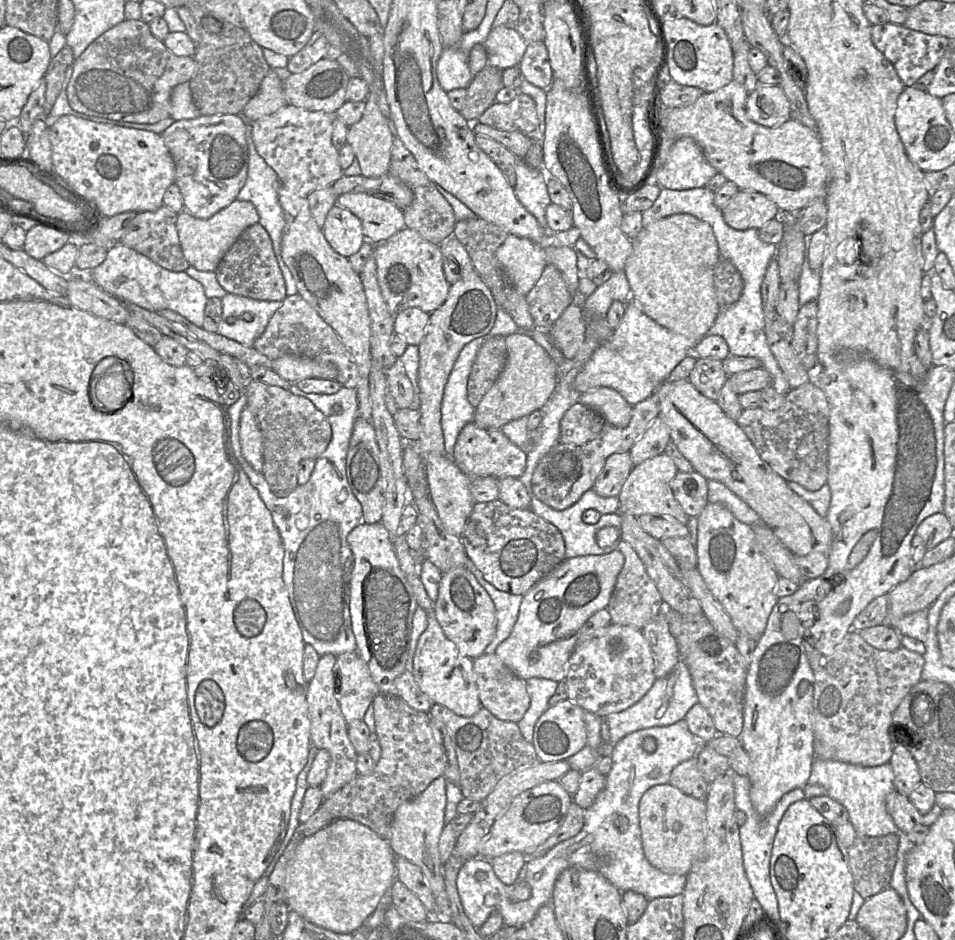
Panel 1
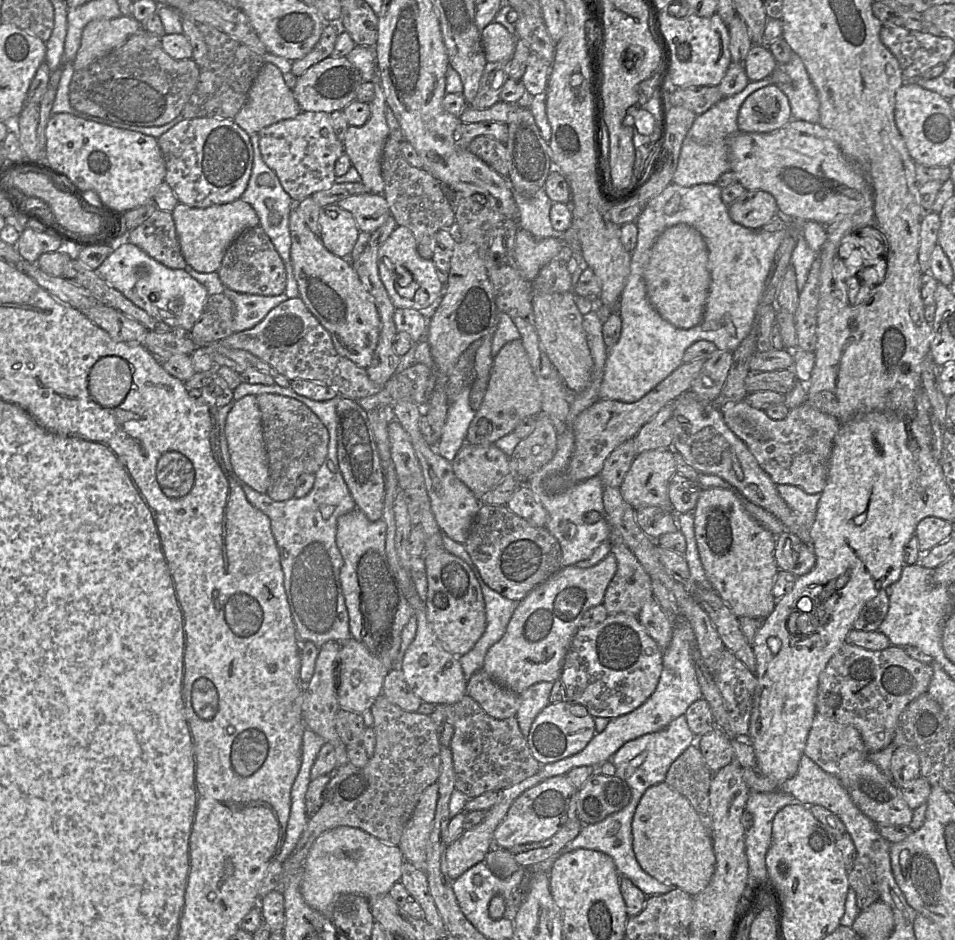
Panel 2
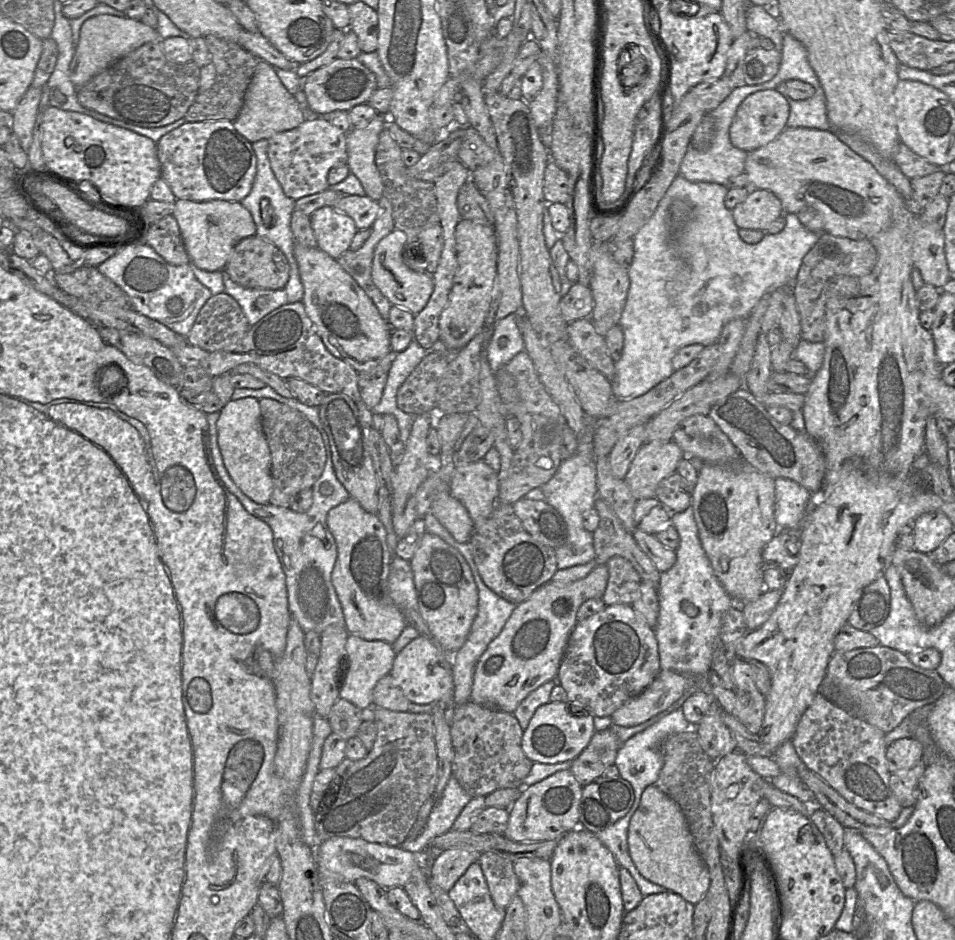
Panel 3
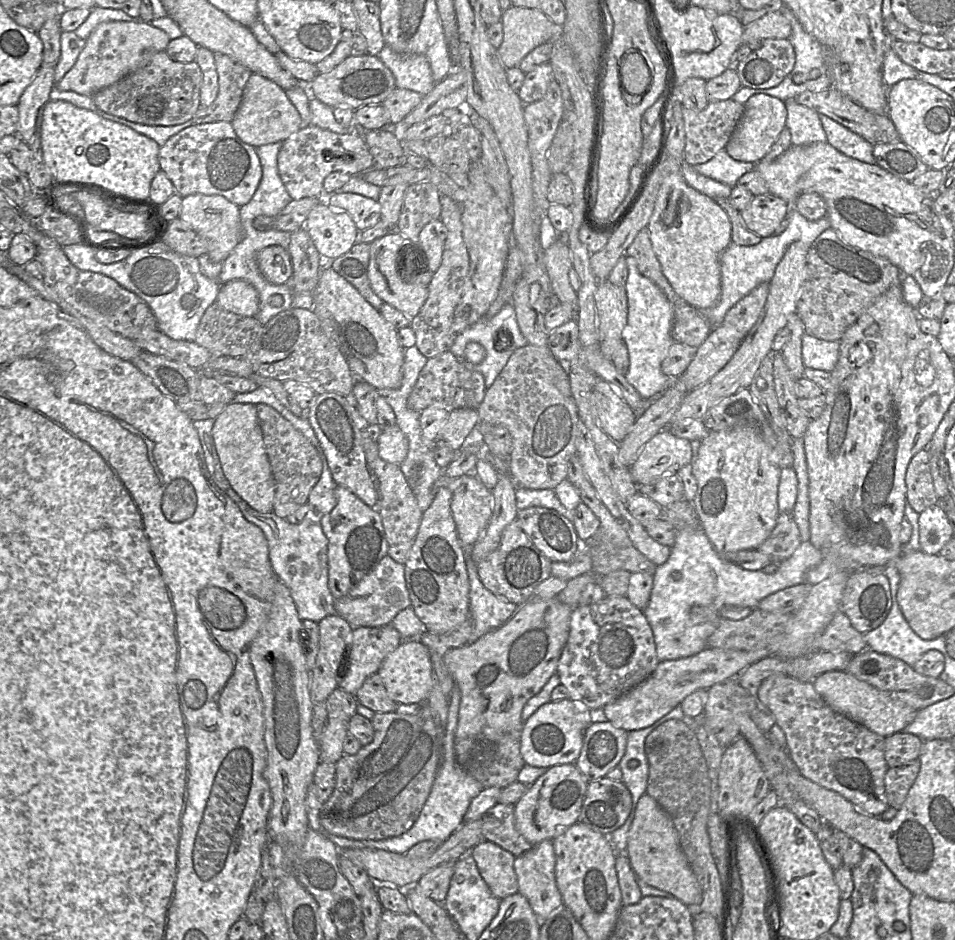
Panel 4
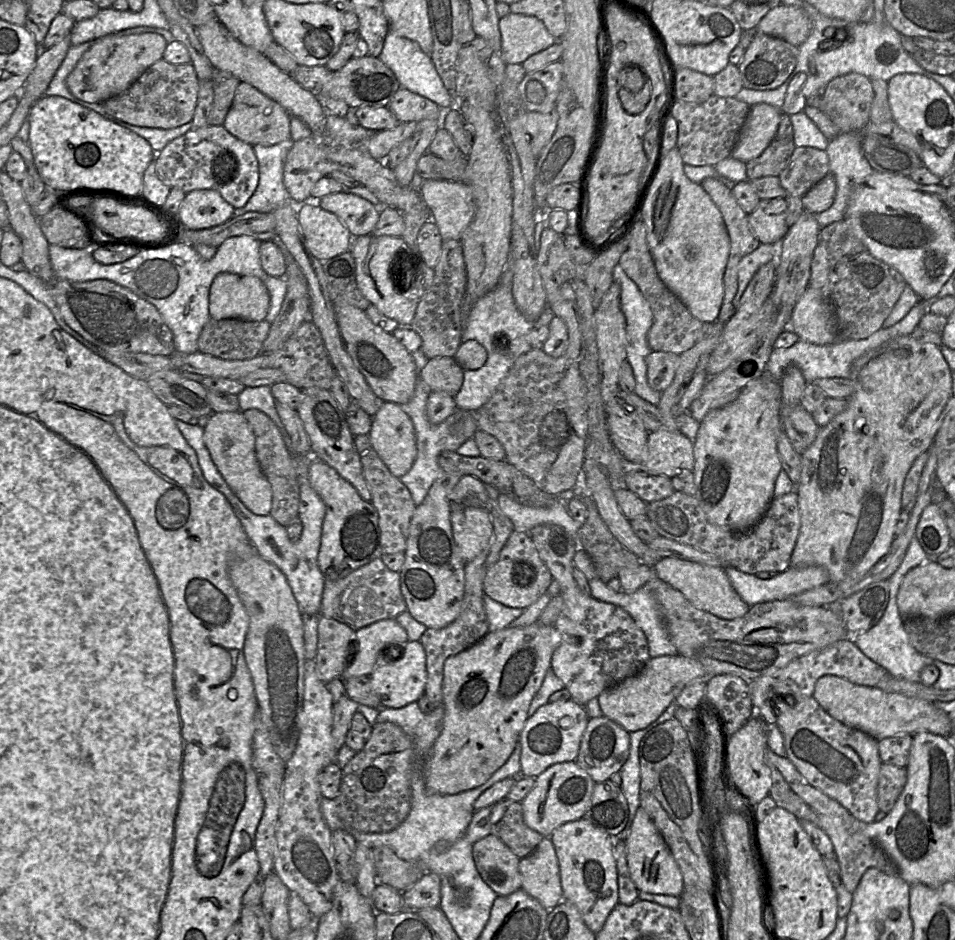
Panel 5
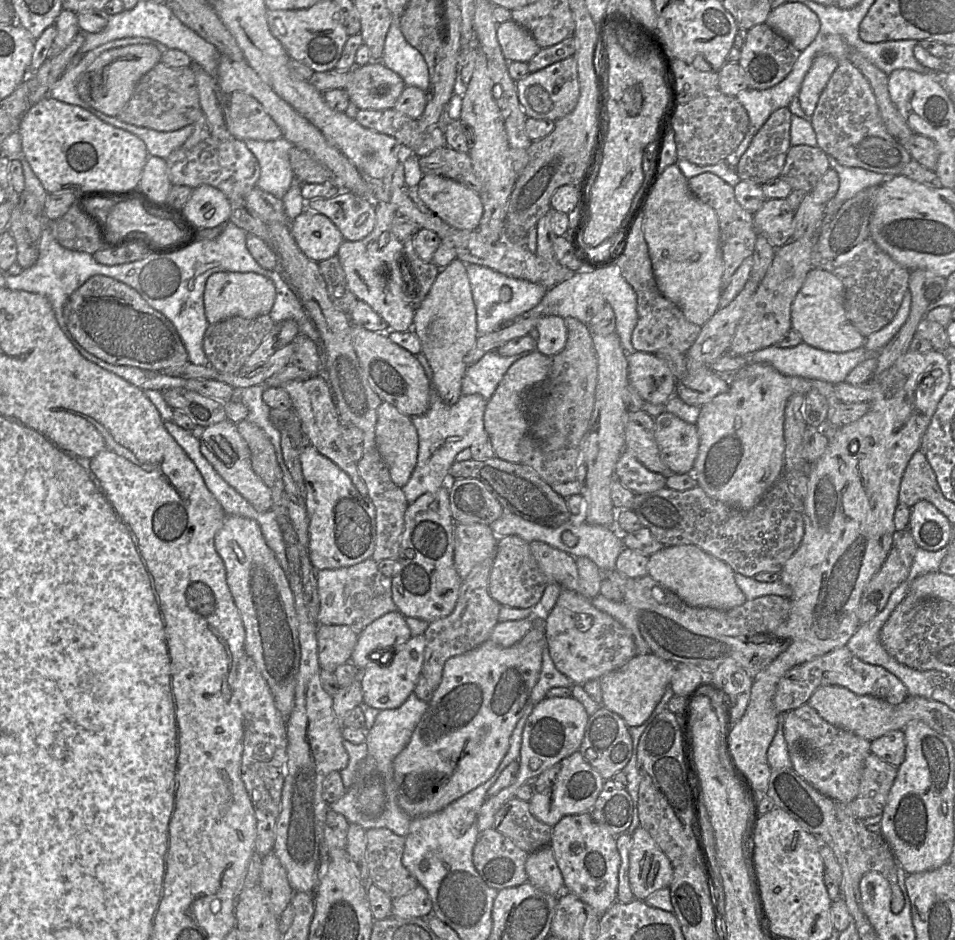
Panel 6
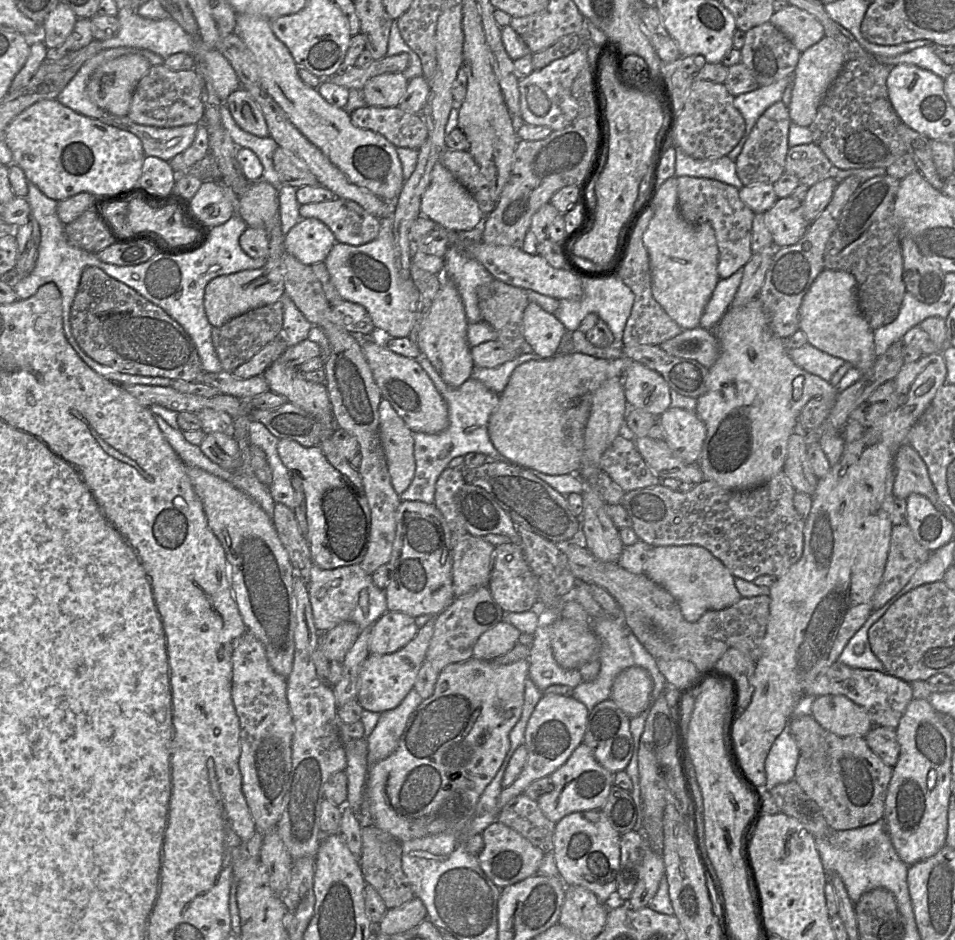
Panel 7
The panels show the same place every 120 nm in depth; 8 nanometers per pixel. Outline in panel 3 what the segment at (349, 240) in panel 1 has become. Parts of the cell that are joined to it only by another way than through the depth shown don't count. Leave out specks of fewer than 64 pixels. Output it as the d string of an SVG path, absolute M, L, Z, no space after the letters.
M324 206L310 215L318 248L334 259L350 249L358 228L354 220L333 206Z

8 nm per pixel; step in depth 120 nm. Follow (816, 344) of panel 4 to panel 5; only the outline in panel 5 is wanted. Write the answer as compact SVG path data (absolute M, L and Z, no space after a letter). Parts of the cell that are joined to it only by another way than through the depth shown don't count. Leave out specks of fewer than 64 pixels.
M919 300L901 321L889 328L881 328L864 339L840 339L836 343L829 345L815 345L799 339L791 347L775 348L772 350L766 364L765 374L781 383L786 368L794 365L801 370L807 384L812 384L821 378L848 378L852 364L857 358L867 351L878 348L890 339L910 335L917 328L922 316L929 312L928 308L929 302Z

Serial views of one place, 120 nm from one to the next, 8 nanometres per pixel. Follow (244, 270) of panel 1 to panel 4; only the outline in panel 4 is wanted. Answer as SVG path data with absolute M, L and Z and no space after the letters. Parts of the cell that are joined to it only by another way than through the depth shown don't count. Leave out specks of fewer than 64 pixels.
M271 245L260 250L257 263L262 276L272 284L287 284L292 277L291 257L287 249L280 245Z

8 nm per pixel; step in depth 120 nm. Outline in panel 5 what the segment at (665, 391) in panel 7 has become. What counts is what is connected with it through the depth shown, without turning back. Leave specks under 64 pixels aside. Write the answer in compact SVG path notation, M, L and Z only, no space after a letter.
M651 351L646 357L649 386L660 393L666 390L674 380L679 360L680 355L671 352Z

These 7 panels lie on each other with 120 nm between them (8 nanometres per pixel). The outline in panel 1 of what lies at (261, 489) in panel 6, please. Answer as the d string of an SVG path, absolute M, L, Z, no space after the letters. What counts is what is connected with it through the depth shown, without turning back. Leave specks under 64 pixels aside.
M246 406L241 412L239 436L243 457L255 471L262 472L262 435L253 413Z

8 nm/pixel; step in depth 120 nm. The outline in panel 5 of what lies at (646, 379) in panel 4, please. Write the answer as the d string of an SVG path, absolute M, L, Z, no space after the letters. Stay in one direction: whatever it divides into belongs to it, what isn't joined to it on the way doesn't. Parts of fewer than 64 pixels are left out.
M617 264L613 268L612 276L613 280L618 282L621 286L619 306L626 320L625 326L626 354L627 360L629 361L632 367L636 382L634 392L639 397L657 406L661 400L662 393L653 390L649 386L647 381L647 365L646 365L646 357L652 351L647 342L647 334L653 323L652 310L650 308L648 301L643 296L636 283L626 275L626 273L619 264Z

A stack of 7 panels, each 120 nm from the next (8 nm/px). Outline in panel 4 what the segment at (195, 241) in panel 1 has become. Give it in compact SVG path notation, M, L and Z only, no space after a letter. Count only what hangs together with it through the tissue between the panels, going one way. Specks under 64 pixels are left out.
M191 194L182 198L179 219L208 242L207 256L213 262L223 262L243 238L240 206L221 195Z

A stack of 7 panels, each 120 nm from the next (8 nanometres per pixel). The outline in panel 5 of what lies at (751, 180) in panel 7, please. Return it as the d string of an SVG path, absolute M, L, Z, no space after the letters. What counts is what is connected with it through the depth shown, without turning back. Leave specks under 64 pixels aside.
M782 112L775 137L760 156L746 162L749 180L765 176L779 176L795 149L790 115Z

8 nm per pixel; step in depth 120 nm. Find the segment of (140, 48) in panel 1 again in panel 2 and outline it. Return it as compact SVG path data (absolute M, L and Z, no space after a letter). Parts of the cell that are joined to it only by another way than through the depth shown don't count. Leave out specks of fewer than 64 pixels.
M143 27L141 30L131 35L124 43L122 43L120 46L112 50L107 55L97 59L92 64L90 64L89 66L87 66L82 70L74 71L69 86L69 101L71 106L76 110L92 116L97 116L100 118L104 118L114 122L118 122L121 124L128 124L132 126L159 127L171 122L173 119L175 119L181 114L185 104L187 103L188 99L190 98L191 94L196 88L198 78L199 78L199 72L200 69L192 58L182 59L182 60L173 59L163 50L161 44L161 37L149 33Z

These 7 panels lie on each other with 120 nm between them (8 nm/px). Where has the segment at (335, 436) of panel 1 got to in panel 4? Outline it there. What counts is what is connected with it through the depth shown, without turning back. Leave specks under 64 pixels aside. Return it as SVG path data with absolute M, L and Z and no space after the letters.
M258 386L252 392L236 394L232 402L255 405L264 403L271 406L311 442L321 458L323 464L322 473L318 482L309 493L306 503L308 505L308 512L301 523L291 524L287 519L278 517L274 512L260 513L254 510L232 489L223 473L212 437L215 419L207 418L205 420L193 421L193 426L198 433L203 449L206 467L214 483L237 505L244 517L259 527L264 533L268 543L271 566L278 579L290 590L300 619L302 621L312 620L319 623L325 617L336 614L336 599L329 588L328 539L322 529L322 518L330 513L337 504L335 489L338 485L333 480L324 451L307 417L295 416L278 401L269 389L261 386Z

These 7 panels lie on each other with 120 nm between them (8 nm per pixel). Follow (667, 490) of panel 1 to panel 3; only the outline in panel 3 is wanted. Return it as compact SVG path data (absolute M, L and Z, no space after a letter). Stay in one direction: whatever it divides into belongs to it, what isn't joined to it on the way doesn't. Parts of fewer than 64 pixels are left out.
M673 440L667 443L646 442L634 457L624 478L634 498L655 498L660 482L677 472L679 462L685 457Z

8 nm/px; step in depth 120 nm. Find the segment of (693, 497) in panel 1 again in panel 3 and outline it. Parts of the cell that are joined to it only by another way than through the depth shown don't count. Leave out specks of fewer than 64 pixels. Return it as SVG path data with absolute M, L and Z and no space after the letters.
M678 472L662 480L656 489L655 498L671 513L678 513L691 506L692 491Z

